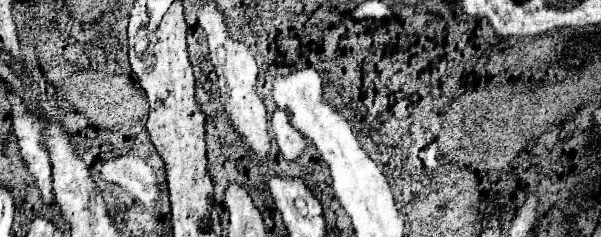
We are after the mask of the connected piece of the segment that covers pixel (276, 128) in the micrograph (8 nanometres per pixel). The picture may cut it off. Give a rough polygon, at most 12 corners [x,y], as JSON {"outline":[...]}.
{"outline":[[275,111],[271,129],[281,155],[295,161],[307,139],[295,131],[285,111]]}

